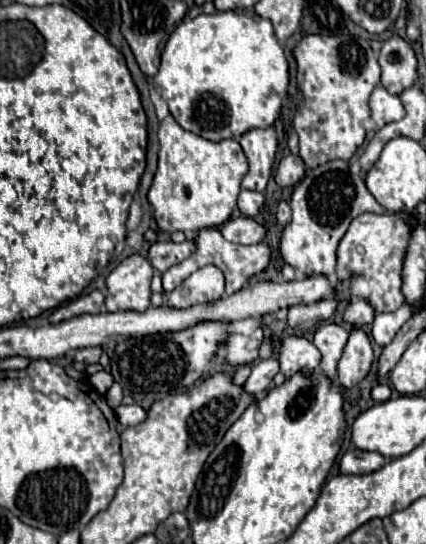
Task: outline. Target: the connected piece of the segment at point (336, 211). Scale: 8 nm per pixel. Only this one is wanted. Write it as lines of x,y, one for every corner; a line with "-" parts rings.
328,161
316,169
306,171
306,177
296,185
292,199
292,221
282,231
280,253
286,263
298,269
300,275
332,275
336,269
336,249
346,233
350,221
366,211
386,213
386,209
370,195
364,177
352,175
346,161

